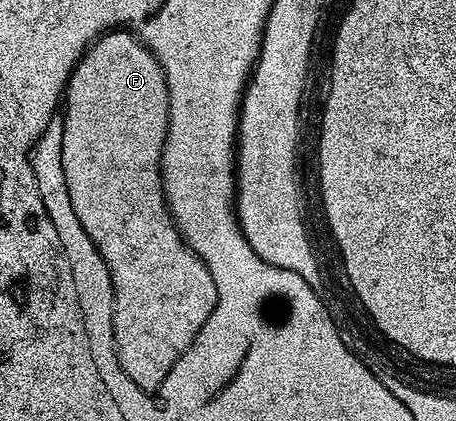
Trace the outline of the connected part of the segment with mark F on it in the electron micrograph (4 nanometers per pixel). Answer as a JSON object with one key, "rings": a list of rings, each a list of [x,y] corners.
{"rings":[[[93,44],[85,53],[76,59],[68,81],[63,89],[63,117],[59,122],[61,140],[59,143],[59,165],[63,168],[63,181],[65,182],[65,197],[71,200],[71,208],[76,222],[81,230],[95,243],[107,268],[111,284],[113,285],[113,343],[119,364],[132,382],[140,390],[146,392],[160,391],[167,372],[187,352],[195,336],[203,328],[203,324],[211,316],[211,312],[218,306],[215,280],[211,280],[211,272],[207,264],[194,250],[185,243],[177,223],[169,213],[169,205],[165,202],[165,187],[161,184],[161,153],[165,147],[165,137],[169,131],[169,89],[165,83],[165,73],[159,60],[143,44],[137,46],[101,46]]]}

